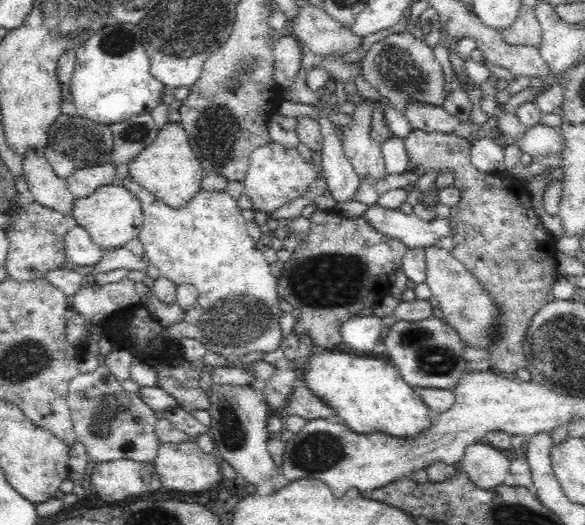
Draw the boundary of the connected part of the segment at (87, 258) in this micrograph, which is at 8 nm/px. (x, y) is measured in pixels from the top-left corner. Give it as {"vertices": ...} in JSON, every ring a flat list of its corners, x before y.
{"vertices":[[79,225,65,233,64,246,69,262,77,266,93,266,105,252,91,241,90,234]]}

